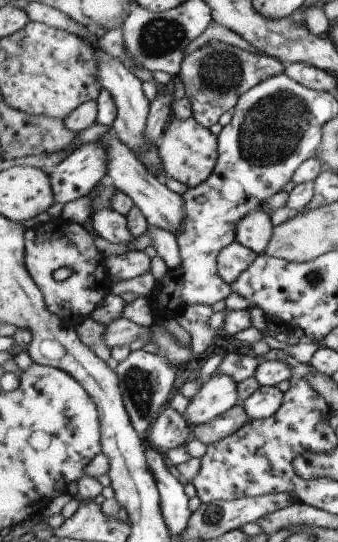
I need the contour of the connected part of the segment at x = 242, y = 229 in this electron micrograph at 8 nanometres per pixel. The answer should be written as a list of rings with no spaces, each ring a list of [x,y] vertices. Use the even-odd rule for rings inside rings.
[[[262,210],[250,212],[236,226],[236,241],[255,250],[258,254],[262,254],[272,240],[274,228],[275,224],[266,212]]]

